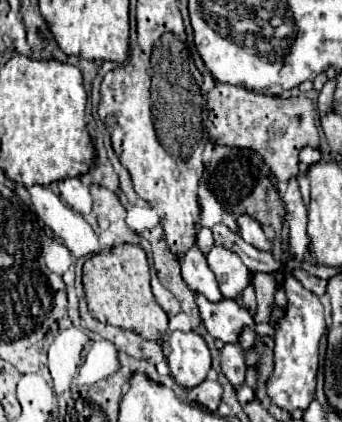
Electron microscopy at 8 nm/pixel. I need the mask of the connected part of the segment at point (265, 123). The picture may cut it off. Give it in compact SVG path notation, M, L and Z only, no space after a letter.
M215 81L207 93L207 131L215 145L251 149L271 169L277 181L289 181L299 175L299 149L319 149L319 129L315 125L315 105L303 97L267 97L243 87Z

